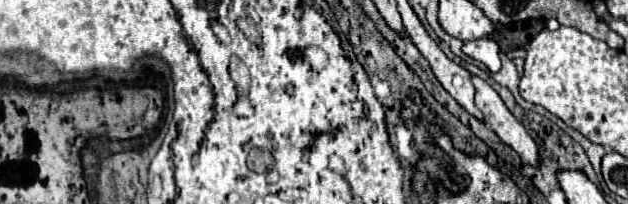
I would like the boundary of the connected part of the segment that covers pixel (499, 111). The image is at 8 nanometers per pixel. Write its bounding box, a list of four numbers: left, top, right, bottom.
[473,76,541,168]

